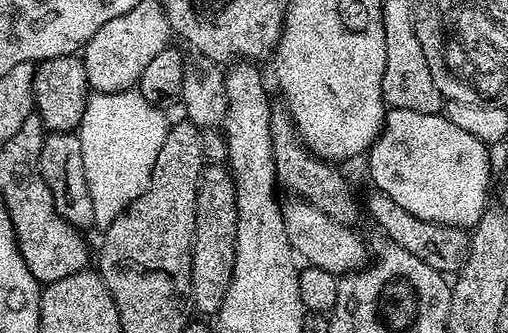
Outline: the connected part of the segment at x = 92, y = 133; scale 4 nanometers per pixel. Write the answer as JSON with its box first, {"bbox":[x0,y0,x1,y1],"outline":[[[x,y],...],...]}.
{"bbox":[78,89,170,228],"outline":[[[136,89],[89,94],[86,113],[80,122],[78,134],[82,141],[82,165],[86,165],[86,181],[90,189],[90,201],[94,201],[97,228],[108,227],[146,189],[152,176],[154,161],[158,161],[158,149],[162,149],[162,141],[166,141],[170,126],[170,119],[164,115],[167,114],[146,101],[146,97],[142,97]]]}

